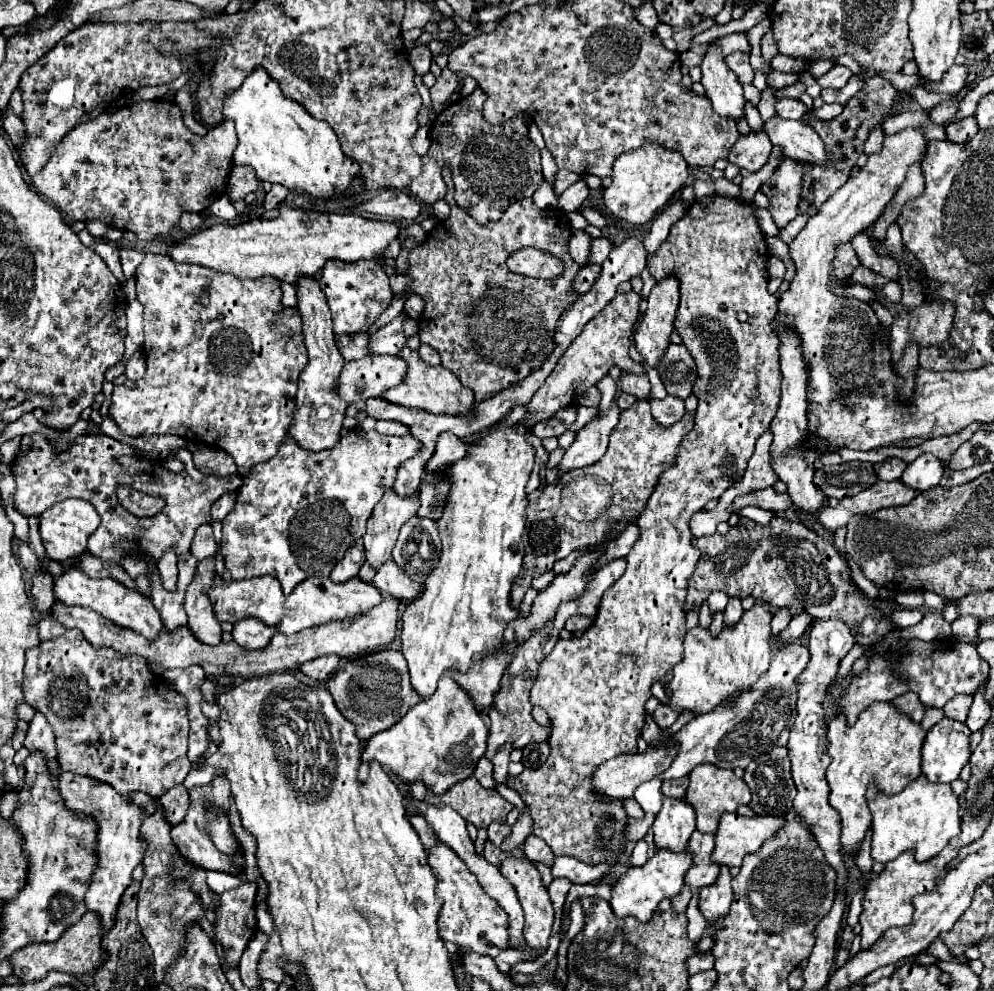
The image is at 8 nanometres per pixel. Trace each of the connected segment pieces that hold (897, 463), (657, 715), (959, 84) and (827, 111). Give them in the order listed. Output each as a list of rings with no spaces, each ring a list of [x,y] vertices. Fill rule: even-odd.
[[[886,458],[884,464],[882,462],[874,464],[874,472],[876,472],[878,480],[886,480],[886,482],[898,480],[902,476],[904,468],[906,468],[906,462],[902,462],[900,458]]]
[[[658,706],[656,708],[656,712],[652,714],[654,716],[654,720],[656,720],[656,724],[662,728],[662,730],[666,730],[670,724],[674,724],[676,722],[676,718],[678,718],[678,714],[674,712],[674,710],[670,710],[668,706]]]
[[[954,64],[948,72],[946,72],[946,76],[942,78],[942,82],[938,82],[938,84],[926,84],[928,86],[928,90],[936,90],[936,92],[950,92],[950,94],[958,94],[964,86],[966,86],[966,78],[968,78],[968,70],[962,66],[958,66],[958,64]]]
[[[824,104],[824,106],[818,108],[818,110],[814,108],[814,110],[812,110],[812,116],[814,116],[814,118],[820,118],[820,120],[822,120],[822,118],[828,120],[828,118],[838,116],[838,114],[842,112],[842,108],[844,108],[844,106],[840,106],[840,104]]]

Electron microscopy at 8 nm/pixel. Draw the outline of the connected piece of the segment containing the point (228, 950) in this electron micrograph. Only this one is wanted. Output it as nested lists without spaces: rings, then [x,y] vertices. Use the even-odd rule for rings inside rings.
[[[250,882],[220,894],[222,904],[216,908],[214,940],[222,944],[230,968],[238,966],[246,944],[256,932],[256,890],[258,886]]]

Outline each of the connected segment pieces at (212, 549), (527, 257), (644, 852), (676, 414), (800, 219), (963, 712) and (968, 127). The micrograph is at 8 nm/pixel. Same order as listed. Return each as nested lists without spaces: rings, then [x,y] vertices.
[[[202,524],[198,530],[196,530],[196,536],[192,540],[190,552],[198,558],[198,560],[204,560],[204,558],[210,558],[218,552],[218,544],[212,536],[212,526],[210,524]]]
[[[522,248],[508,256],[506,260],[510,272],[530,276],[530,278],[554,278],[562,272],[560,260],[550,254],[538,252],[534,248]]]
[[[640,840],[640,842],[634,846],[632,854],[630,854],[630,864],[632,864],[632,866],[642,866],[646,860],[648,860],[648,844],[646,844],[644,840]]]
[[[666,396],[664,400],[650,400],[650,404],[652,404],[652,416],[662,426],[676,424],[686,412],[684,402],[680,398],[674,398],[674,396]]]
[[[796,216],[792,222],[788,222],[788,224],[778,232],[778,238],[780,238],[782,242],[790,244],[790,242],[796,238],[796,234],[800,232],[800,228],[806,226],[806,222],[808,222],[806,216]]]
[[[954,696],[954,700],[950,700],[942,710],[944,710],[946,718],[964,722],[966,716],[968,716],[970,704],[972,704],[972,696]]]
[[[964,118],[962,122],[956,122],[956,124],[948,124],[946,128],[946,140],[948,142],[954,142],[954,144],[962,144],[966,140],[970,140],[976,132],[978,132],[978,124],[974,122],[974,118]]]

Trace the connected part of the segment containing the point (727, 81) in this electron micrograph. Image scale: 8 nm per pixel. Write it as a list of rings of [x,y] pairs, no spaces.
[[[712,46],[702,62],[702,86],[706,88],[706,98],[712,102],[716,114],[742,120],[744,118],[744,96],[742,84],[728,70],[724,56],[718,46]]]

